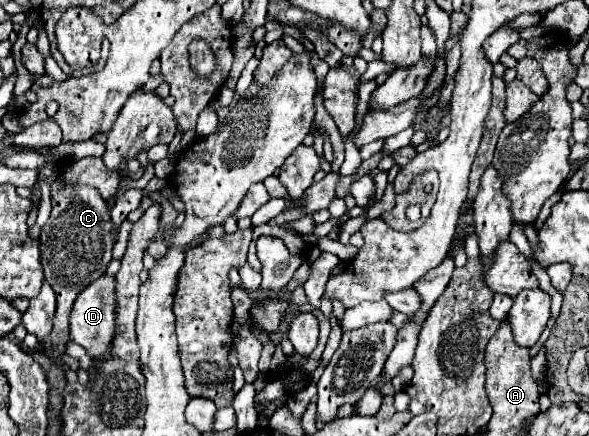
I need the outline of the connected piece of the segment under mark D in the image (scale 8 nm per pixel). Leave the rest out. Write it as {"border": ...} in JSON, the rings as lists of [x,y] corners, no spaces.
{"border":[[[103,276],[87,286],[73,304],[71,310],[71,340],[87,350],[91,358],[103,356],[111,348],[115,334],[115,276]]]}

